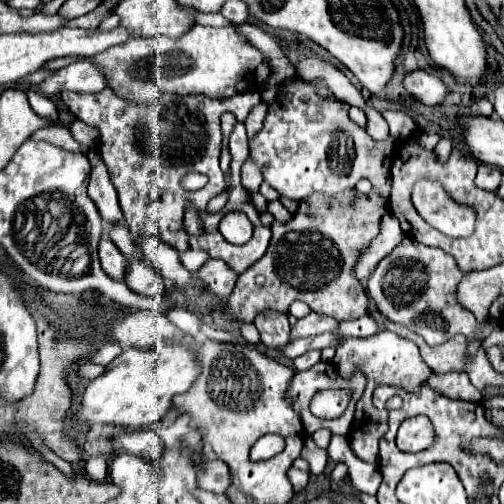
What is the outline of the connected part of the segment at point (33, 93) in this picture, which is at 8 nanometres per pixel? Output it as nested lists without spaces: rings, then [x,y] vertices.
[[[28,89],[26,91],[26,95],[28,95],[28,101],[30,101],[30,107],[34,109],[34,113],[38,115],[38,117],[48,117],[50,121],[58,121],[58,109],[56,109],[56,105],[52,103],[52,99],[48,99],[48,97],[44,97],[40,91],[36,91],[36,89]]]

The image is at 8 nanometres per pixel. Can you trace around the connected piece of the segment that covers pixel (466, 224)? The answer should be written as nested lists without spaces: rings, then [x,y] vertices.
[[[420,179],[412,189],[414,207],[436,231],[446,237],[470,237],[474,233],[476,211],[450,197],[450,193],[434,179]]]

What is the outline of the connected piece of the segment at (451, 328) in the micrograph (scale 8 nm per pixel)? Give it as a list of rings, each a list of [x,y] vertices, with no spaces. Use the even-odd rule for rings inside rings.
[[[406,237],[392,253],[390,265],[378,265],[368,279],[368,293],[384,317],[402,323],[418,333],[428,345],[442,345],[454,335],[476,335],[481,340],[496,328],[495,321],[480,324],[474,315],[458,303],[458,283],[464,273],[458,269],[454,257],[436,247],[426,247]]]

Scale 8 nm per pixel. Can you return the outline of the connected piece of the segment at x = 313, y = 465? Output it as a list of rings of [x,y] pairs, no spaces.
[[[310,437],[306,439],[300,456],[308,461],[310,473],[314,473],[314,475],[322,473],[328,462],[327,451],[318,448]]]

